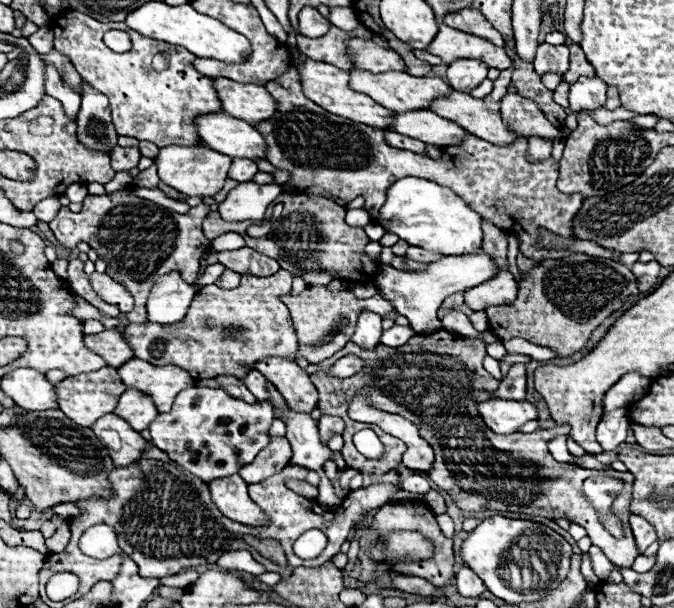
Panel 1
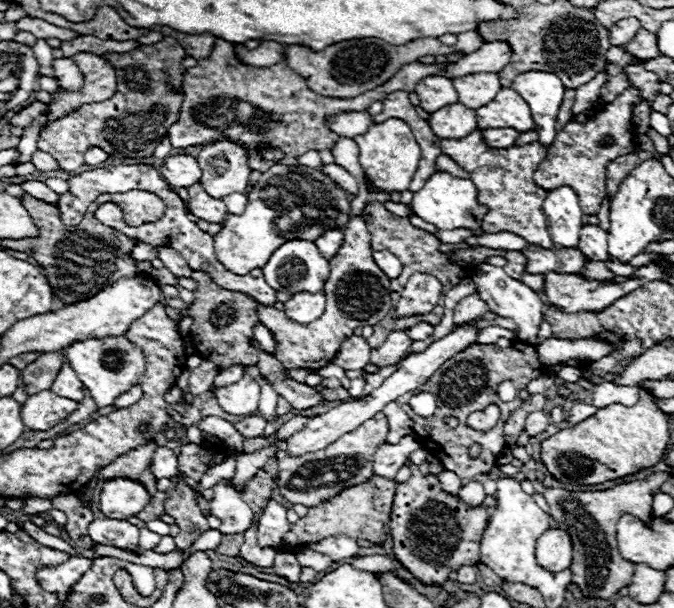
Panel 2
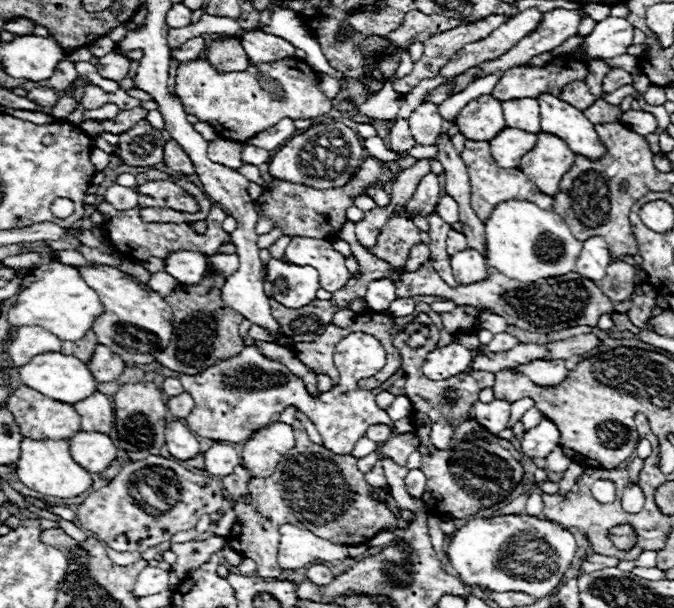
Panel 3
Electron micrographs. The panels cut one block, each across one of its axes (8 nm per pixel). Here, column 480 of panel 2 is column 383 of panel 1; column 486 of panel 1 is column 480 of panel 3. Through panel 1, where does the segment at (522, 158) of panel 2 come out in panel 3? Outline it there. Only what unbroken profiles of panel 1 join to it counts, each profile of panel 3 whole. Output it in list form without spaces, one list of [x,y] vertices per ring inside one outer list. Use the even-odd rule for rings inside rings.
[[[466,140],[462,160],[468,168],[468,176],[470,176],[470,184],[472,184],[472,208],[476,212],[476,216],[480,216],[482,222],[486,222],[490,218],[492,210],[496,208],[496,204],[500,204],[504,200],[528,200],[540,208],[552,208],[552,198],[542,194],[538,190],[538,186],[522,170],[518,170],[518,168],[504,170],[494,162],[488,142]]]

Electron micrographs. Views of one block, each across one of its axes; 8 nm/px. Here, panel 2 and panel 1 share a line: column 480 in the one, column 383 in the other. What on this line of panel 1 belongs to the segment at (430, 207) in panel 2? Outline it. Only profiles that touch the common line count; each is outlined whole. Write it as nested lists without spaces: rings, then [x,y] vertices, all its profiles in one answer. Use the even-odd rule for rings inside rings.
[[[406,176],[388,188],[384,208],[380,208],[388,232],[400,236],[410,246],[438,252],[442,256],[460,256],[482,250],[482,216],[474,212],[454,190],[424,178]]]

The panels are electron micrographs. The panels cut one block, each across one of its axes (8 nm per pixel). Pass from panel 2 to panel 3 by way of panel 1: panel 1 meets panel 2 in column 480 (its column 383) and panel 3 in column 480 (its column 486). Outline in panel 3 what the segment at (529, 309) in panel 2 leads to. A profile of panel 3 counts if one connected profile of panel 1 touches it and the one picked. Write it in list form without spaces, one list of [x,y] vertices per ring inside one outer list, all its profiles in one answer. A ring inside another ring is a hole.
[[[466,248],[450,256],[450,266],[458,284],[472,284],[476,280],[484,280],[488,276],[486,260],[480,252]]]

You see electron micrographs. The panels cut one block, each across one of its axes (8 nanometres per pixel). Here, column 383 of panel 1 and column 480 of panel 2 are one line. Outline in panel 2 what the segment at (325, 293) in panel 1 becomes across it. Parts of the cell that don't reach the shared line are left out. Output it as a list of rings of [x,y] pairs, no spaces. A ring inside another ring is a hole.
[[[470,294],[470,296],[466,296],[464,300],[460,300],[456,304],[456,308],[454,308],[454,326],[460,326],[468,320],[474,320],[474,318],[486,314],[488,310],[490,310],[488,304],[480,296]]]

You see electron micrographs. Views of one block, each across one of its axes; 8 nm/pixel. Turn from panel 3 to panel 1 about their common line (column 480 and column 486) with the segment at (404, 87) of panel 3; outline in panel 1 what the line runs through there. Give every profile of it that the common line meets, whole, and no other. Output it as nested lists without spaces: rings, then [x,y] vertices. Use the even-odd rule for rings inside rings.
[[[460,10],[460,12],[452,12],[444,16],[444,24],[456,28],[456,30],[464,30],[464,32],[472,32],[476,36],[484,36],[486,40],[490,40],[496,46],[504,46],[504,40],[500,36],[500,32],[476,10]]]

